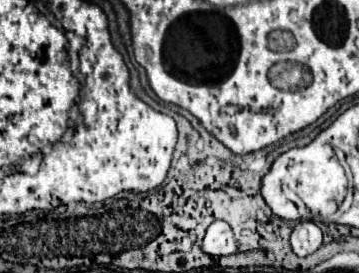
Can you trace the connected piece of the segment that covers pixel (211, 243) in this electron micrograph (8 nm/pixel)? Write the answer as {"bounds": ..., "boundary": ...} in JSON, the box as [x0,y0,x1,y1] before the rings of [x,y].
{"bounds":[203,220,237,257],"boundary":[[[216,220],[207,229],[207,235],[203,239],[203,251],[215,257],[221,255],[233,255],[237,251],[237,243],[233,231],[228,223]]]}

